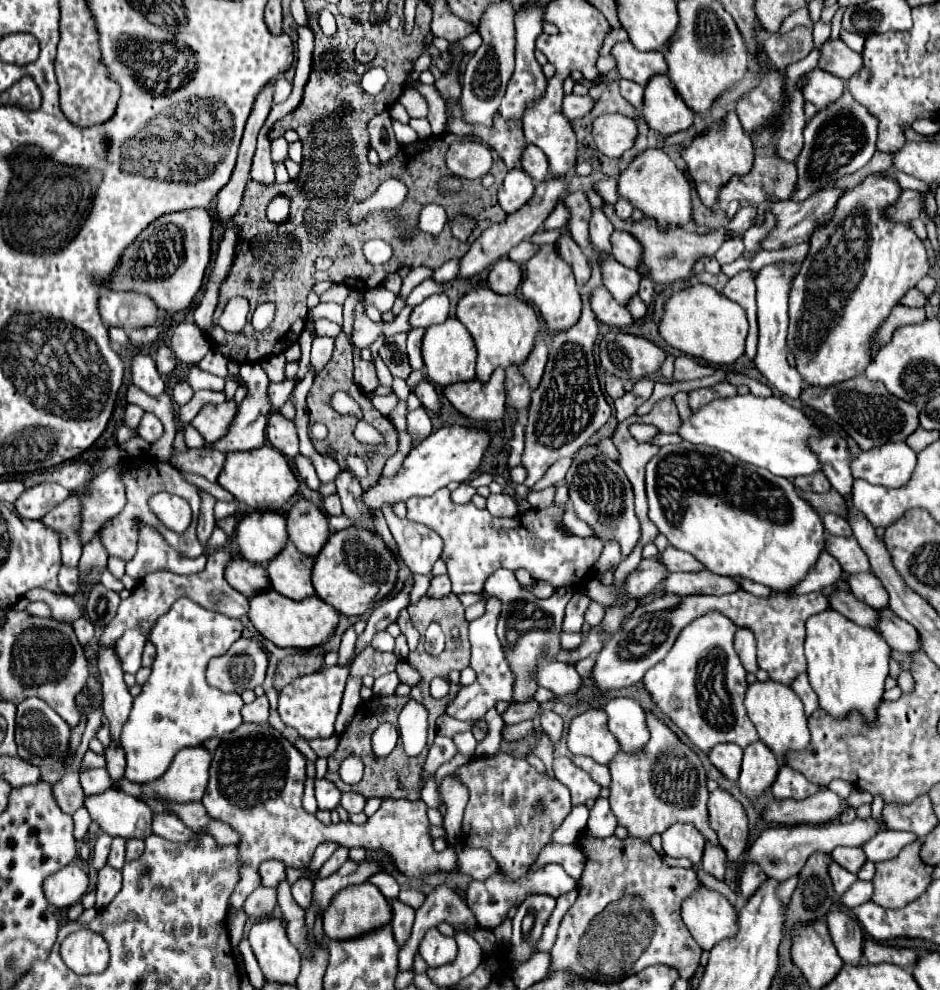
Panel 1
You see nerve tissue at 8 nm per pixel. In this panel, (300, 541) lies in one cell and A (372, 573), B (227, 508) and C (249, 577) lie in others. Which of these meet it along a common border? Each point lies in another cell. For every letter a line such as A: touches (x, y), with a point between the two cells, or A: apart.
A: touches (323, 545)
B: apart
C: apart

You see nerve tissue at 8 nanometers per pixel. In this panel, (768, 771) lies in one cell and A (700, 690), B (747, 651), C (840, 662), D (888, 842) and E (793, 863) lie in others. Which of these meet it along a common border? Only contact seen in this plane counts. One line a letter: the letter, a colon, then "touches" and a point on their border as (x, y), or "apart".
A: touches (752, 742)
B: apart
C: apart
D: apart
E: apart

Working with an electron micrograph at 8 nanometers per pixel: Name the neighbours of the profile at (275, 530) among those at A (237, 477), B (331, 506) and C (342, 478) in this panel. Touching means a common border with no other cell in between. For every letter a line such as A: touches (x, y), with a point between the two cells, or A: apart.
A: touches (264, 509)
B: apart
C: apart

